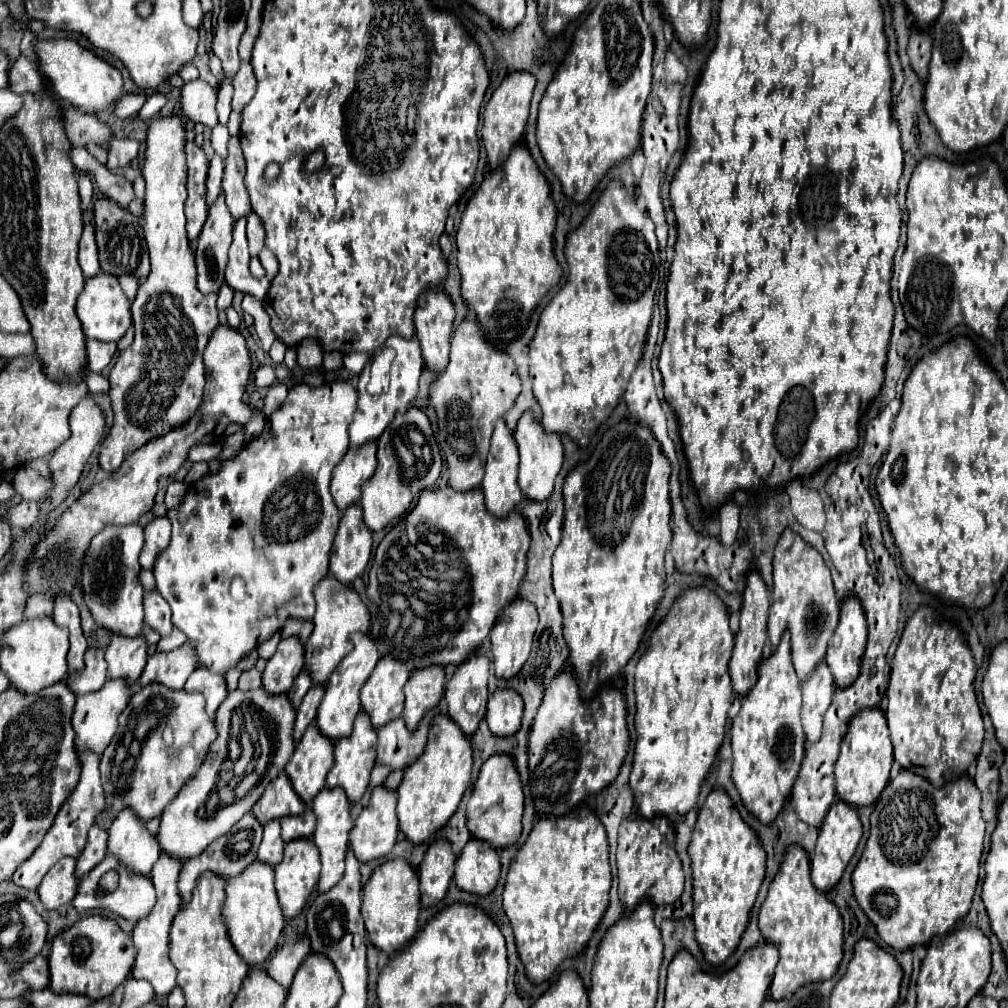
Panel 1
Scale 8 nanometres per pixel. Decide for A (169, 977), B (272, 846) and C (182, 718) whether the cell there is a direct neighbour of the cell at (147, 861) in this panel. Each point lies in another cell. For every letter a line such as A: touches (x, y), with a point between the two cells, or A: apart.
A: touches (154, 864)
B: apart
C: touches (134, 815)

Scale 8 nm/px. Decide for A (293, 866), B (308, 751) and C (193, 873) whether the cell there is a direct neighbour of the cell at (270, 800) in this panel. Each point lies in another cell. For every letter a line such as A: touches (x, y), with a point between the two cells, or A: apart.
A: apart
B: touches (295, 789)
C: touches (256, 818)

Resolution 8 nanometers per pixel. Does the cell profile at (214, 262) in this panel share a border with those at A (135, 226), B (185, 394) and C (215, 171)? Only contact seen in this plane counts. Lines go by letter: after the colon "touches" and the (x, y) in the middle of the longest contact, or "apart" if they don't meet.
A: apart
B: touches (196, 280)
C: touches (216, 199)

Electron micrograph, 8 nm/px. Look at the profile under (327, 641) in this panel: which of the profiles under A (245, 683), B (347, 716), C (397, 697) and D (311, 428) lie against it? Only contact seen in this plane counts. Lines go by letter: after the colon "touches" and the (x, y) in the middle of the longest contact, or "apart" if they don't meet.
A: apart
B: touches (346, 654)
C: apart
D: touches (314, 596)

